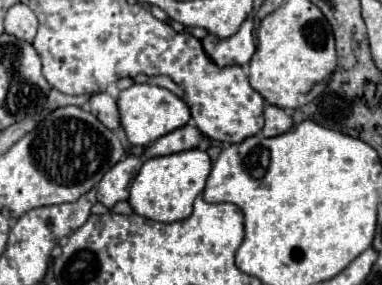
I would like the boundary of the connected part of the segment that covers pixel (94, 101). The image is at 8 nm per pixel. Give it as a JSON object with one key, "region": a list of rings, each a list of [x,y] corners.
{"region":[[[107,92],[91,96],[91,114],[97,116],[101,120],[101,124],[105,124],[109,130],[119,130],[121,128],[117,100],[111,98]]]}

